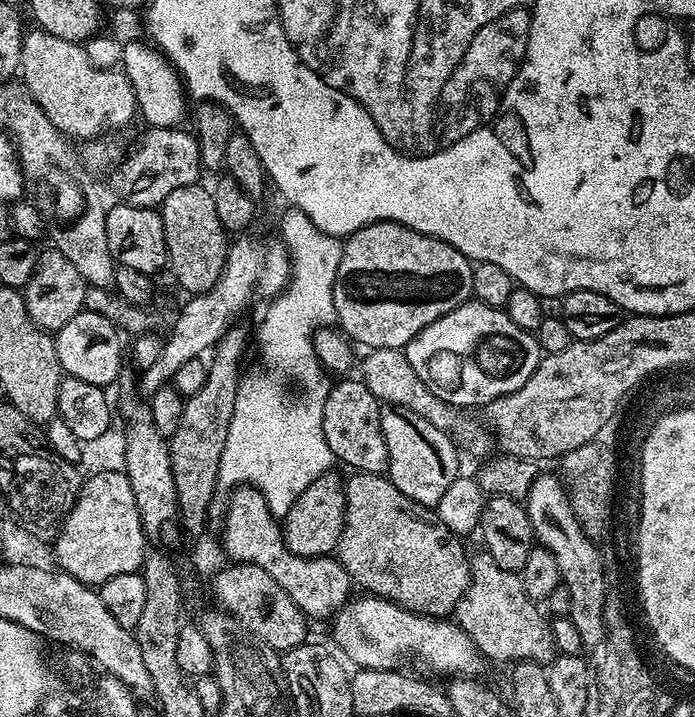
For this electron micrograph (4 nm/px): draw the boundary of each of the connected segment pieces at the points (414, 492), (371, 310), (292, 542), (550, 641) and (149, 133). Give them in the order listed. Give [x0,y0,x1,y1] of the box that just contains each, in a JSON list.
[[380,404,461,509],[334,220,473,350],[282,470,346,556],[455,550,558,666],[111,127,201,208]]

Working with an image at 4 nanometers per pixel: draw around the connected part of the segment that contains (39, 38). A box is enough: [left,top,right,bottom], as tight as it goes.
[22,31,137,142]

